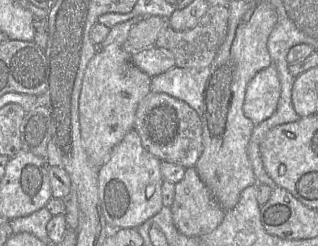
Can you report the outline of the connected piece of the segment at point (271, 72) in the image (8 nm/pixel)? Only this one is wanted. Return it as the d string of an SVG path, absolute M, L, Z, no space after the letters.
M271 64L259 71L248 83L243 105L244 115L254 125L266 120L276 110L280 91L277 70Z

